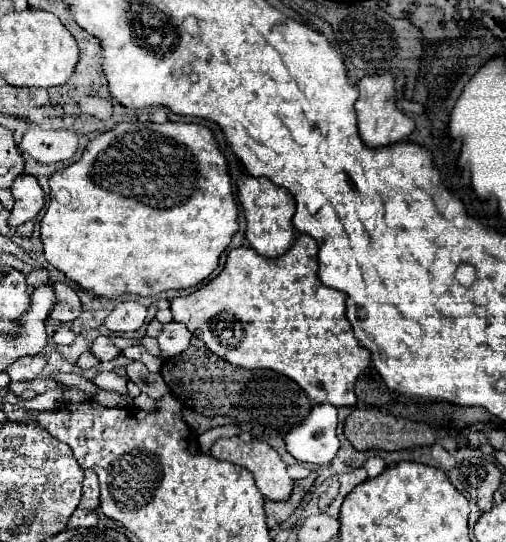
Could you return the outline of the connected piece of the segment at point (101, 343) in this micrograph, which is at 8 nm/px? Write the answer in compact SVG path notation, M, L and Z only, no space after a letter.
M97 337L91 345L91 353L99 359L99 361L111 361L115 357L121 355L121 351L113 345L113 341L109 337Z

